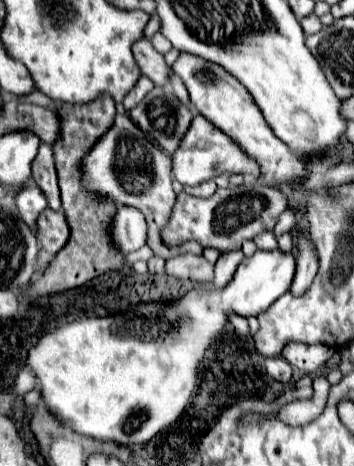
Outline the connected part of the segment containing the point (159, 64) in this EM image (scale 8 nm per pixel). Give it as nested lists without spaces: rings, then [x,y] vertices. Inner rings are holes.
[[[140,38],[132,44],[132,54],[136,58],[136,64],[140,66],[142,74],[146,74],[156,86],[166,86],[168,84],[168,76],[170,76],[170,68],[164,62],[164,56],[158,54],[150,40]]]

